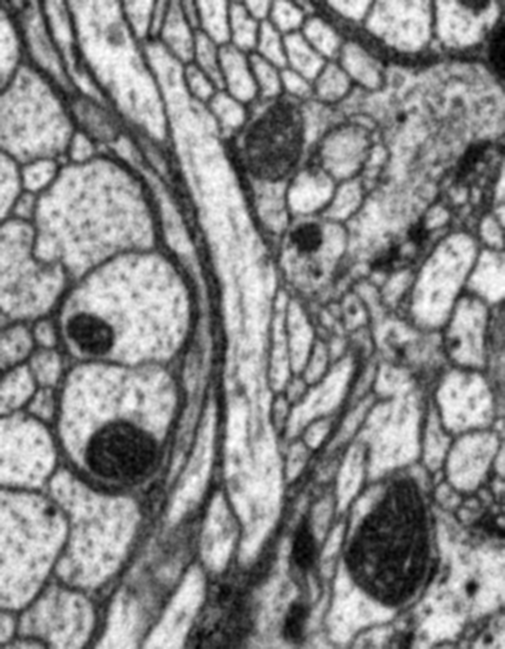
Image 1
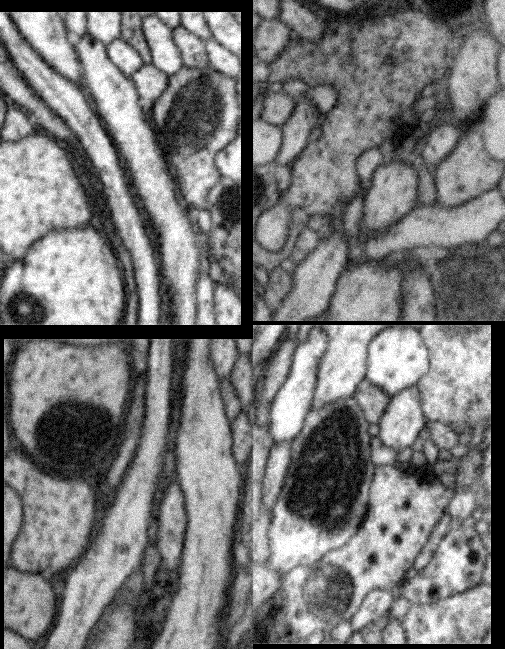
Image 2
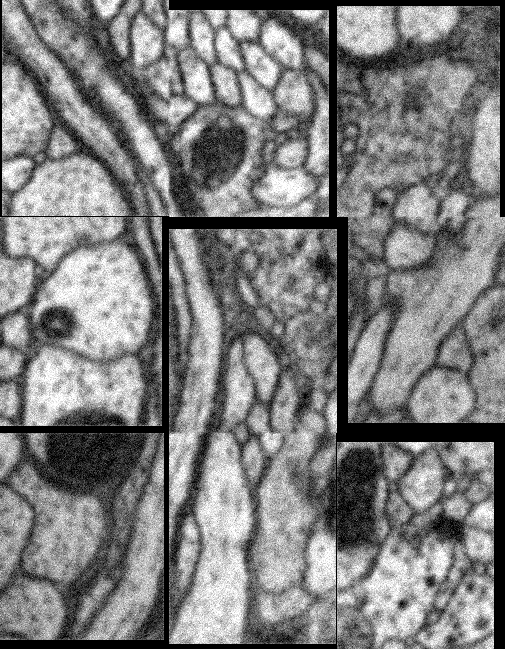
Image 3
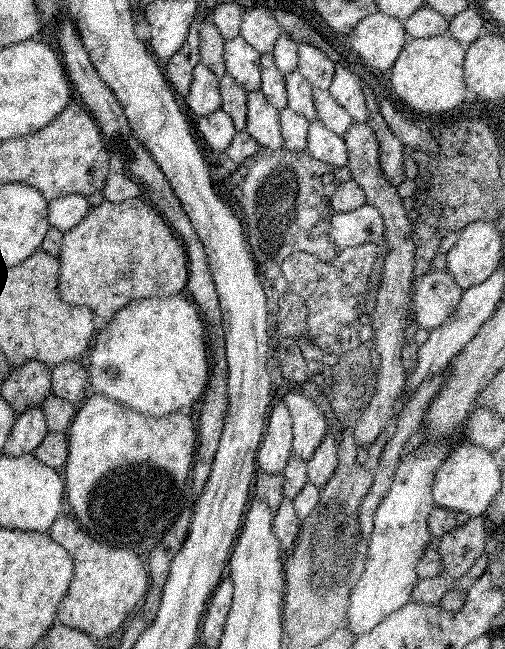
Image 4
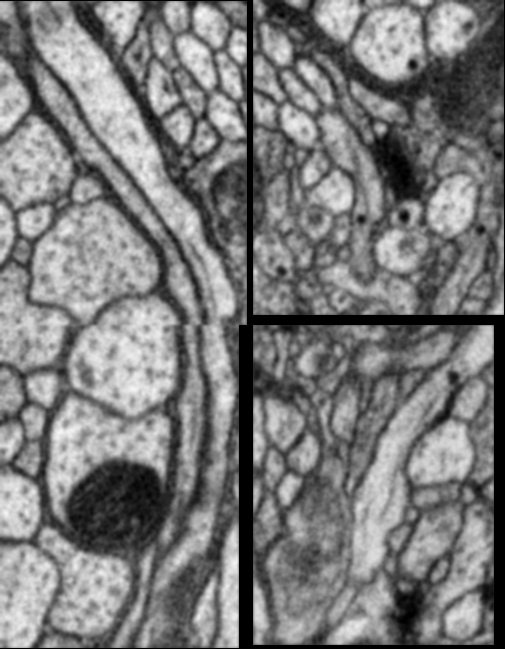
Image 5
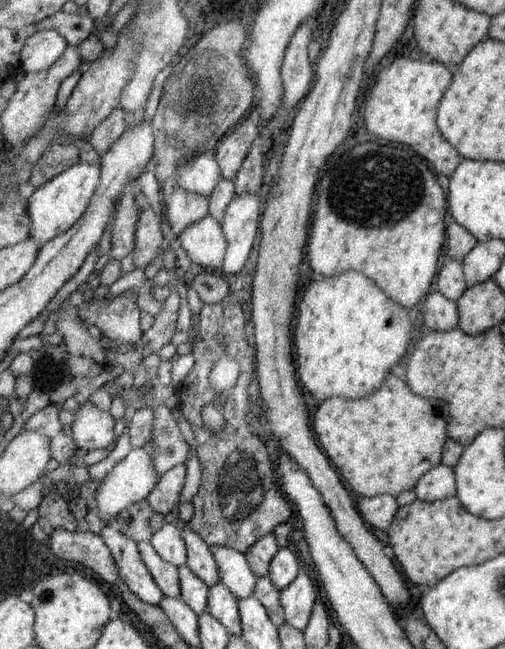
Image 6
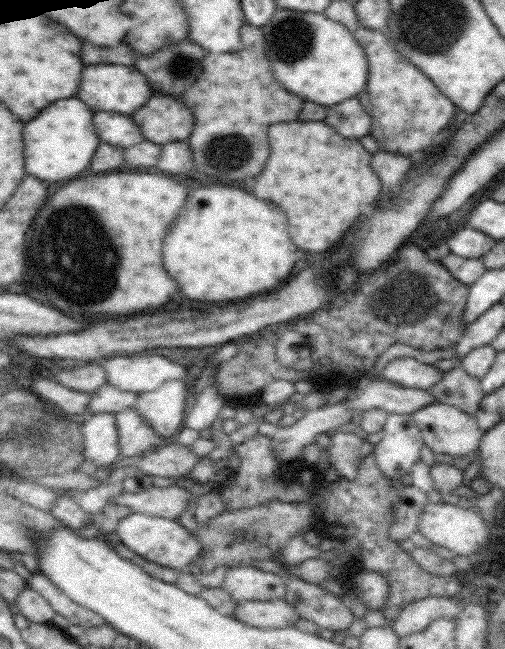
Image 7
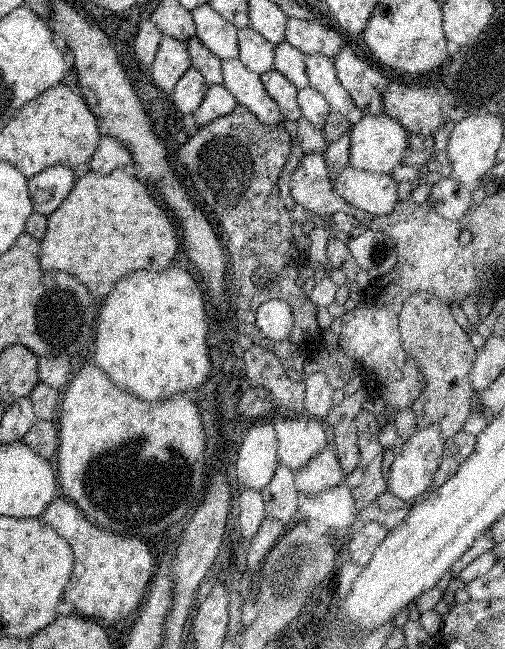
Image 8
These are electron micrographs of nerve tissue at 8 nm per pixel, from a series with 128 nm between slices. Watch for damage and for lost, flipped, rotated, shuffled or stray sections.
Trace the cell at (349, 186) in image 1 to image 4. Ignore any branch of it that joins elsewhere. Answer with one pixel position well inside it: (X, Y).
(392, 154)

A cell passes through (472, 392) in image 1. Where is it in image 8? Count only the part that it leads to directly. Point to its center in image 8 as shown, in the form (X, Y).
(415, 466)

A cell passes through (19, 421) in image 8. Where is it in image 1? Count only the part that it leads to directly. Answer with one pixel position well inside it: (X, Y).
(17, 387)

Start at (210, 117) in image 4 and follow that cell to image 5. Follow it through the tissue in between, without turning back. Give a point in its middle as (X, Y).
(179, 126)

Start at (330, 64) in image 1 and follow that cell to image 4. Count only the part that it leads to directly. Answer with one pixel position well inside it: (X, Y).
(390, 321)

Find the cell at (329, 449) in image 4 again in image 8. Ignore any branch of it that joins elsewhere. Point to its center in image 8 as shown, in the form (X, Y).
(324, 472)

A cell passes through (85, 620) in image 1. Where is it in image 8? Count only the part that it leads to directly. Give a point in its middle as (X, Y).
(81, 647)

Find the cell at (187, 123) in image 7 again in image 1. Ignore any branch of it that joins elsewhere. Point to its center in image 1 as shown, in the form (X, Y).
(10, 346)

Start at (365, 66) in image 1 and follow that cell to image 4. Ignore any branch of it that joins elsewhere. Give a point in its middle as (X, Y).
(409, 133)

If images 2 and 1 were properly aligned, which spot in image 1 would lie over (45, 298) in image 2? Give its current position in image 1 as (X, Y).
(117, 325)

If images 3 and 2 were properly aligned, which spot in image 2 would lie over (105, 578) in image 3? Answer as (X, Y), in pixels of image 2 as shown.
(100, 573)

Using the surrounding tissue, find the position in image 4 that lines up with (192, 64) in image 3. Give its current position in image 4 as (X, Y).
(254, 101)

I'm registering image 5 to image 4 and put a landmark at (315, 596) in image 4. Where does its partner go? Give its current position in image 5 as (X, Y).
(299, 575)

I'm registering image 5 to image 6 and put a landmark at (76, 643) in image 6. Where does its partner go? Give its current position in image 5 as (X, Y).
(389, 19)

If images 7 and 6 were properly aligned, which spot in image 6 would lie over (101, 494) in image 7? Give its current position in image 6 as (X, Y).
(129, 145)

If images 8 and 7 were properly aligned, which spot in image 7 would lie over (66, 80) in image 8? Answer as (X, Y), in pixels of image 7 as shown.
(458, 123)

